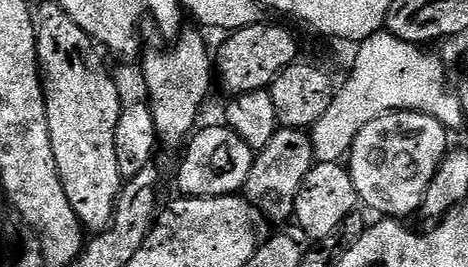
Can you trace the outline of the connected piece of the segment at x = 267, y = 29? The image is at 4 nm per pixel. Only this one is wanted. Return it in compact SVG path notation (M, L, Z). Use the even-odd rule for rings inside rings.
M253 23L225 36L222 48L216 51L216 79L230 90L231 96L264 91L285 67L299 62L298 39L278 23Z

